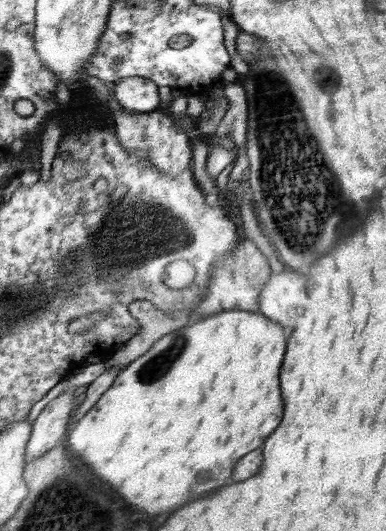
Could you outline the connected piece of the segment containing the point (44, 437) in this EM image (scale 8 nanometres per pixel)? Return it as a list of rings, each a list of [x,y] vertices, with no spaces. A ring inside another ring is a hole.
[[[68,389],[46,404],[34,420],[30,442],[27,444],[26,461],[32,461],[55,448],[63,439],[74,408],[75,389]]]

